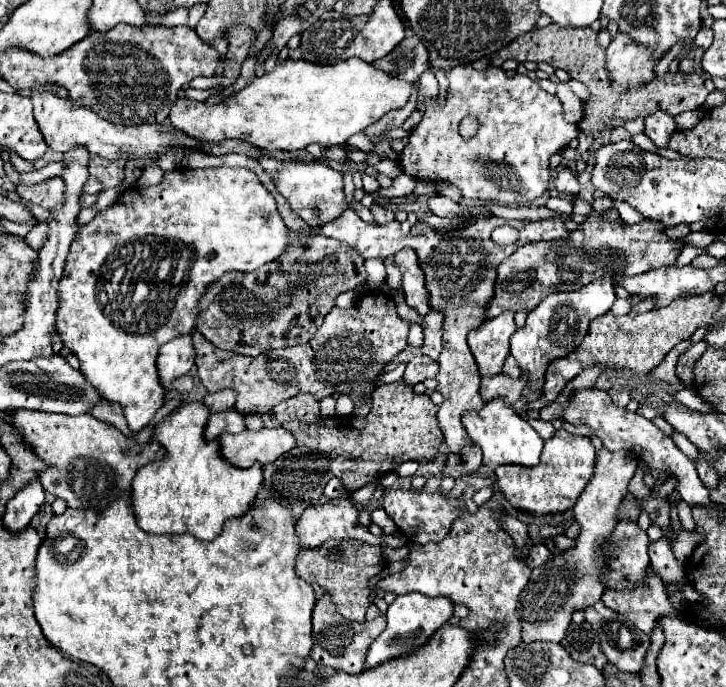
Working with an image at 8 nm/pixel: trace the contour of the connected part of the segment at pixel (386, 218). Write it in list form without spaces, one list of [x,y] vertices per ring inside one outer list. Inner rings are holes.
[[[373,204],[371,214],[375,216],[377,224],[387,224],[387,222],[393,222],[393,220],[395,220],[395,214],[393,214],[391,210],[387,210],[387,208],[383,208],[383,206],[379,206],[379,204]]]

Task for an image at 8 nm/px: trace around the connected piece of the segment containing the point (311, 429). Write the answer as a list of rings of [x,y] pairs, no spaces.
[[[401,382],[393,384],[381,384],[373,392],[373,408],[367,418],[355,418],[355,416],[345,416],[345,418],[321,418],[315,424],[305,424],[305,422],[283,422],[283,428],[289,430],[295,438],[297,444],[291,448],[287,454],[277,458],[273,464],[263,466],[263,484],[279,494],[285,500],[305,500],[313,502],[323,496],[323,488],[331,478],[343,480],[345,488],[349,492],[355,492],[363,488],[369,482],[375,482],[383,478],[385,474],[393,472],[399,464],[413,460],[419,464],[433,462],[437,456],[437,450],[443,442],[443,434],[437,426],[437,406],[429,400],[427,394],[417,396],[413,388],[403,386]]]

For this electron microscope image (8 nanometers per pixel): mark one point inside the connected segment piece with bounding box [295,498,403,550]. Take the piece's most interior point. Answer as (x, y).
(337, 520)

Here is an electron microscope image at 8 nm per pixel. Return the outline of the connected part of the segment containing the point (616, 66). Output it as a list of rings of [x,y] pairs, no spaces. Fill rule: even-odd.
[[[617,34],[605,52],[605,68],[609,72],[609,80],[615,92],[627,92],[639,88],[651,78],[655,78],[653,68],[657,60],[645,54],[647,50],[639,50],[639,46],[631,46],[623,34]]]

